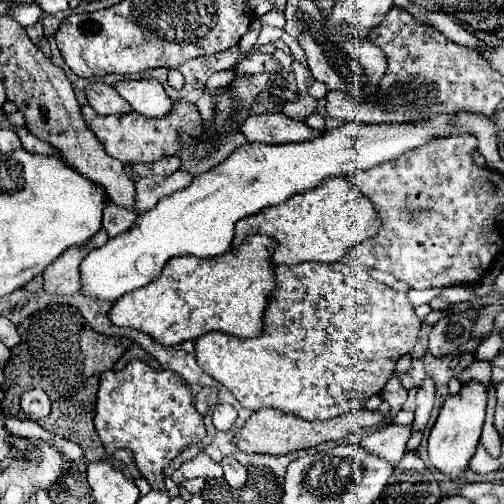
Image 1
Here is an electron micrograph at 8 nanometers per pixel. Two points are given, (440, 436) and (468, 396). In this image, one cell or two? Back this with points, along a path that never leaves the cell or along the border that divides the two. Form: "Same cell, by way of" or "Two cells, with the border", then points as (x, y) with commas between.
Same cell, by way of (457, 416)

